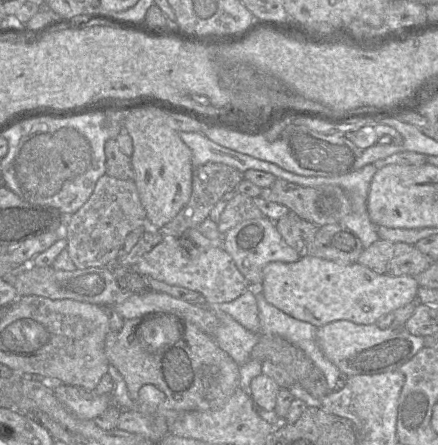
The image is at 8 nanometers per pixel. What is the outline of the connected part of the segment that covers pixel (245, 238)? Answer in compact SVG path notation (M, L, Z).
M262 217L245 220L223 235L223 249L231 256L236 267L250 285L258 290L263 282L263 269L271 262L293 263L301 258L289 247L278 232L275 222Z

